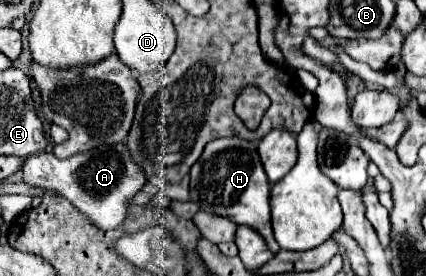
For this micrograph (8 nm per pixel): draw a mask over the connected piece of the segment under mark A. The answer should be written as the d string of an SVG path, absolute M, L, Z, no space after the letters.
M115 143L115 145L99 145L95 149L89 151L81 151L75 153L67 159L57 159L51 151L43 151L43 153L35 153L31 157L27 157L23 161L23 181L27 185L43 185L45 189L55 189L57 193L61 193L65 199L69 199L73 203L73 207L95 227L99 227L101 231L109 231L115 229L123 223L125 215L127 215L127 207L129 201L137 195L137 191L143 189L143 185L147 183L147 177L143 173L143 169L139 165L133 163L131 153L127 149L125 143Z

